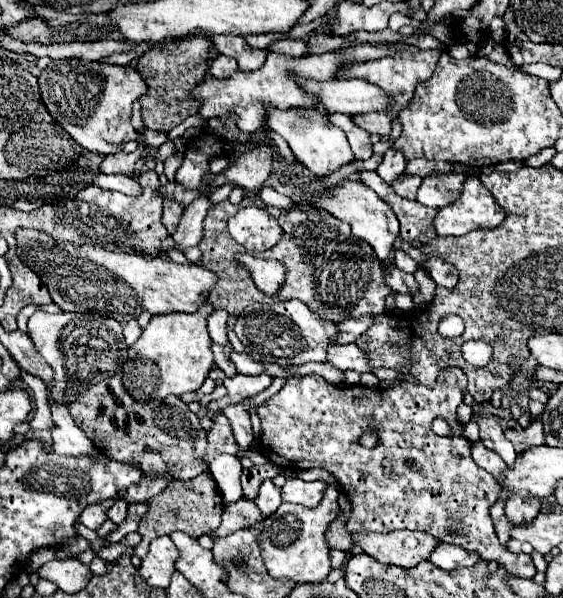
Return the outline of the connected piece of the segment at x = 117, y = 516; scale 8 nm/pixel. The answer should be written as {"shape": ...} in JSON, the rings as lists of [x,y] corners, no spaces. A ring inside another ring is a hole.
{"shape":[[[119,499],[119,503],[115,503],[111,509],[109,509],[109,515],[107,515],[113,523],[123,523],[123,519],[127,517],[127,501],[125,499]]]}

